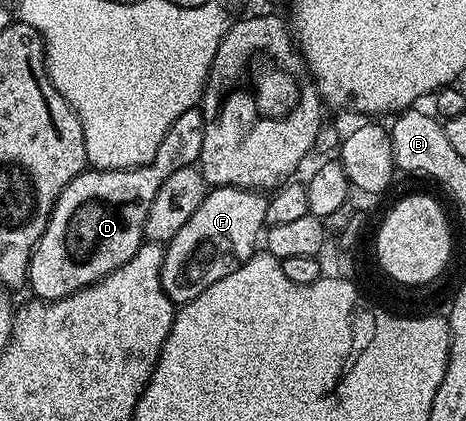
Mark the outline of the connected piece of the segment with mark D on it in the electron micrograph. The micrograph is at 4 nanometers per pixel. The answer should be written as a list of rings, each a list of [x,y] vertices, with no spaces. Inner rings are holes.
[[[201,109],[184,112],[176,116],[176,124],[168,128],[164,140],[160,140],[156,156],[148,164],[131,170],[87,168],[66,185],[64,192],[56,200],[48,224],[30,257],[28,286],[29,289],[34,289],[35,299],[57,302],[59,298],[66,298],[86,286],[96,284],[113,270],[119,270],[124,264],[128,264],[128,260],[138,254],[146,233],[146,213],[156,192],[160,192],[160,184],[164,184],[164,180],[168,180],[172,172],[180,172],[180,168],[188,168],[197,163],[200,148],[204,148],[205,123]]]

